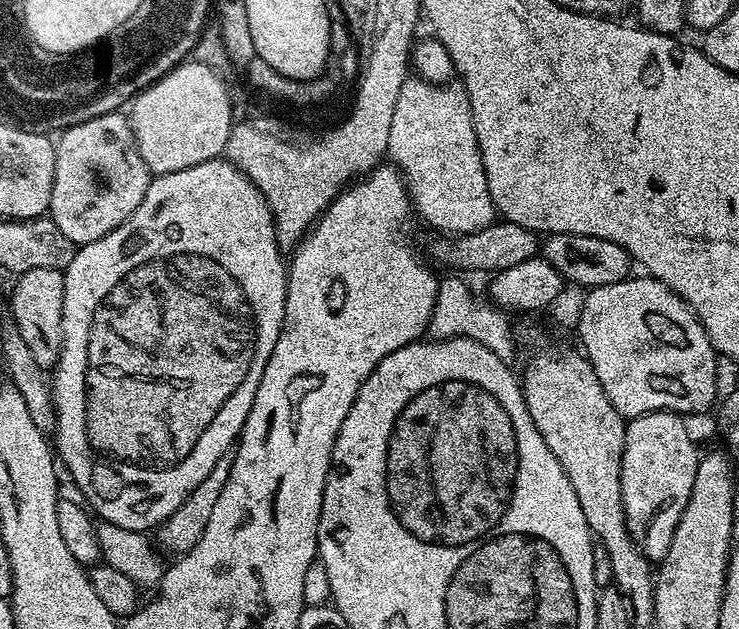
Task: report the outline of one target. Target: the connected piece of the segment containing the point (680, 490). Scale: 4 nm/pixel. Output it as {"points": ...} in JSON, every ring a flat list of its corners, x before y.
{"points":[[648,412,644,416,634,416,627,421,624,429,624,449,622,450,622,506,624,507,624,517,626,526,634,538,634,542,642,550,642,554,649,562,659,562,670,550,670,542,674,542,674,530,678,530,678,522,682,518,682,510,686,510,686,502,690,502,690,490,694,490,694,474,700,465,701,453,696,452,696,444,692,441,692,436,688,433,688,428,684,425,685,417,675,412]]}

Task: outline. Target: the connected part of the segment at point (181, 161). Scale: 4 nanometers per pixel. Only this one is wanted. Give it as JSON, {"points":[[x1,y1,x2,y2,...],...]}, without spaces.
{"points":[[180,62,172,71,167,72,156,84,151,84,145,92,139,93,131,101,130,119,136,145,146,162,149,173,177,172,190,166,198,166,207,160,215,160,221,155,232,133,234,115,228,88,220,81,221,73,215,68,193,62]]}

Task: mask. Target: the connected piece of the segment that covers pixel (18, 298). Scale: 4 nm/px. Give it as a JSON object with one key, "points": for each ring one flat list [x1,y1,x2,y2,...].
{"points":[[61,269,26,270,15,277,16,285,12,288,12,312,10,319,18,326,18,334,22,334,30,354,34,354,38,366,45,370,56,367,60,359,60,347,64,345,62,330,62,306,64,305,64,273]]}

